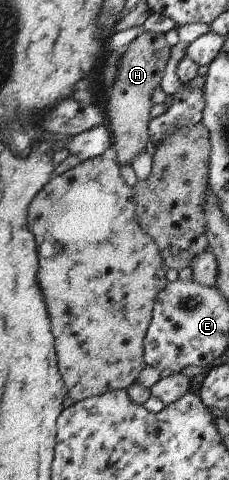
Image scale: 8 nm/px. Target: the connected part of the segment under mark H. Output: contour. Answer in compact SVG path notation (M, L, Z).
M145 31L125 48L126 52L117 60L117 74L108 90L108 122L113 136L113 145L117 161L122 165L131 165L133 159L146 153L149 139L150 112L153 107L153 91L160 86L163 75L171 58L171 47L162 34Z

